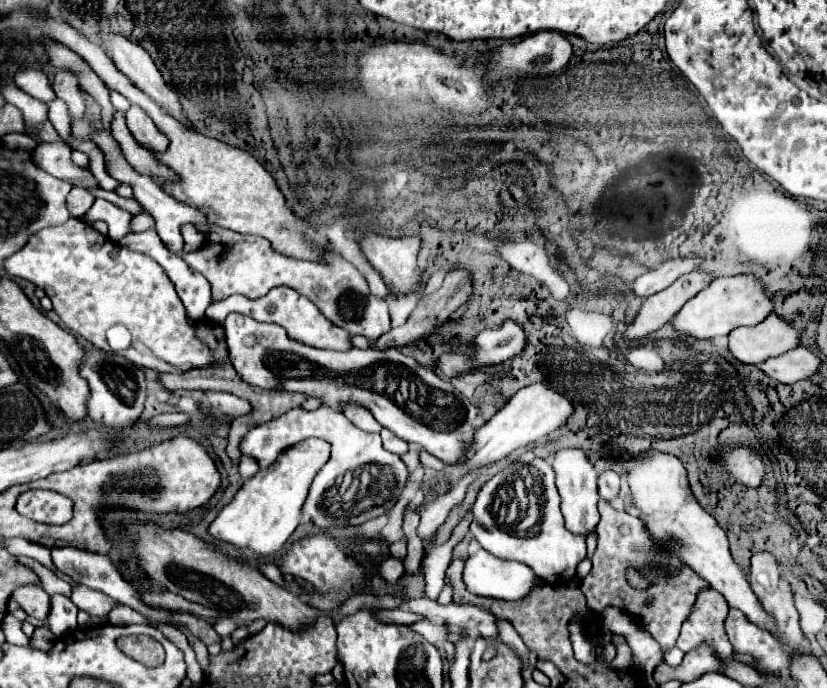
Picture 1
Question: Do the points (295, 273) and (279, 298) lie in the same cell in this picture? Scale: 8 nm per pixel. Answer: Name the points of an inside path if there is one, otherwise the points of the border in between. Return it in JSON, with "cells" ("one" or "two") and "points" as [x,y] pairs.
{"cells":"two","points":[[225,300],[232,295],[243,295],[243,297],[256,300],[265,297],[271,289],[285,286],[308,297],[330,321]]}

